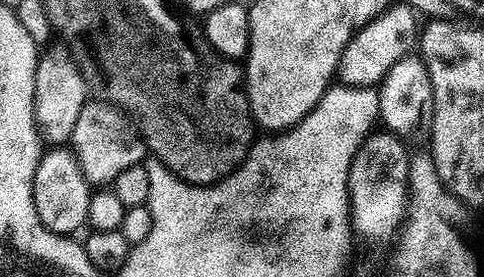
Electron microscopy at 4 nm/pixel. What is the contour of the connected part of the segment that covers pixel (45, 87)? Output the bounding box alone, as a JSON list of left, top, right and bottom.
[35,39,89,147]

